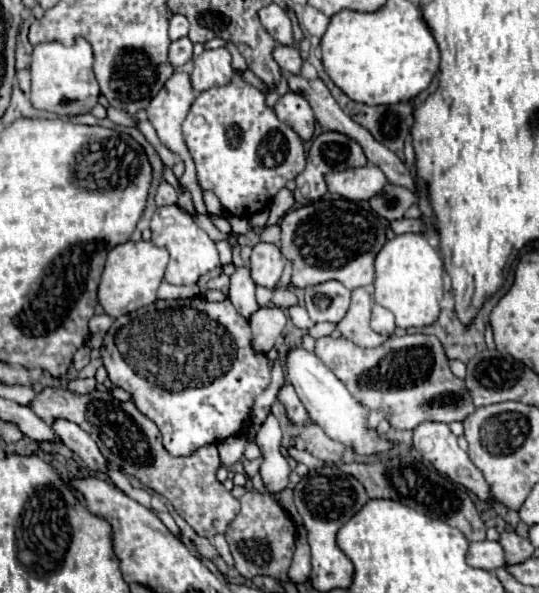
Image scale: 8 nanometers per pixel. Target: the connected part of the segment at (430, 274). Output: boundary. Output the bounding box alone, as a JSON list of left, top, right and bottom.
[373,234,443,328]

